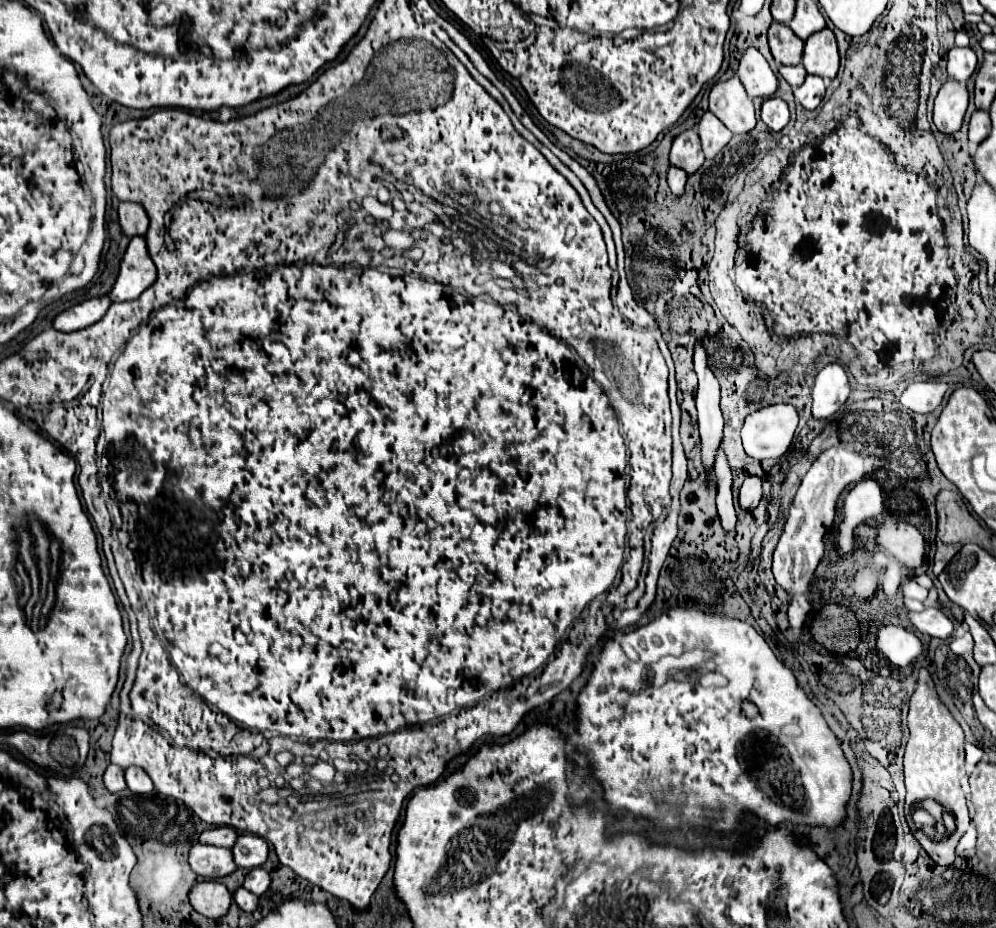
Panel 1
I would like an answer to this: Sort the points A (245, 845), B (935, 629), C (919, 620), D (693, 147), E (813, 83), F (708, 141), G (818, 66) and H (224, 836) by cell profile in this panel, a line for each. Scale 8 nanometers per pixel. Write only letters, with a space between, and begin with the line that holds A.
A
B C
D
E
F
G
H

